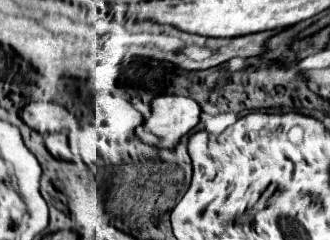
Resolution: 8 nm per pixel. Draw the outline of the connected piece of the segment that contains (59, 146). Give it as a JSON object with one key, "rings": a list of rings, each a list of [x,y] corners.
{"rings":[[[54,132],[54,134],[44,136],[44,146],[48,148],[48,152],[50,152],[54,158],[72,160],[72,152],[70,152],[70,146],[68,146],[68,138],[66,138],[64,134]]]}

